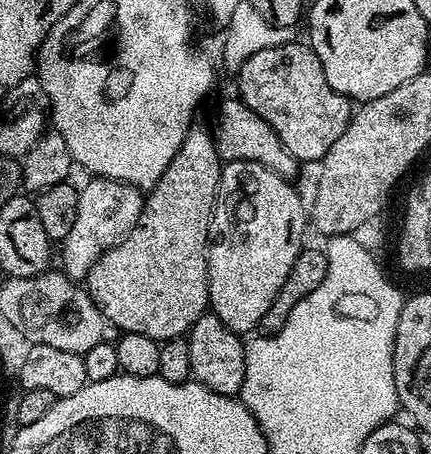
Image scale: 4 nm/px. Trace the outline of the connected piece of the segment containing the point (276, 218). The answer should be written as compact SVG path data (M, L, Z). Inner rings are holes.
M230 162L221 169L220 189L216 196L216 205L212 216L210 241L207 243L208 304L211 313L216 314L218 320L222 320L222 324L226 324L226 328L230 328L235 334L248 336L253 333L253 331L251 332L252 329L255 331L259 327L262 316L266 316L266 311L270 309L270 304L274 304L274 296L278 296L278 288L282 288L282 284L286 284L286 276L290 276L290 268L294 268L294 260L299 256L302 247L305 245L304 222L306 226L306 202L305 199L304 202L300 199L299 192L292 185L293 183L289 179L270 172L270 168L266 168L257 162Z

